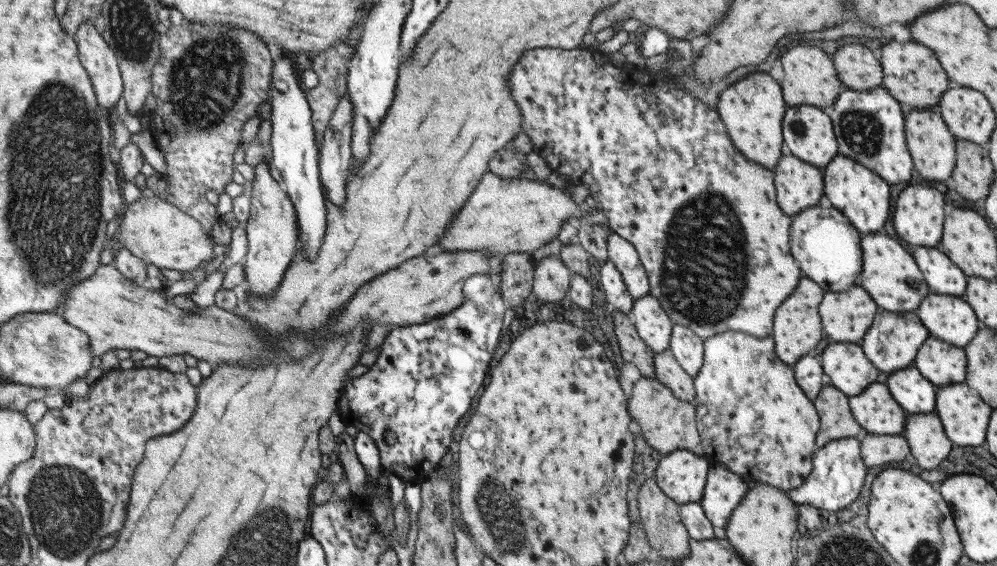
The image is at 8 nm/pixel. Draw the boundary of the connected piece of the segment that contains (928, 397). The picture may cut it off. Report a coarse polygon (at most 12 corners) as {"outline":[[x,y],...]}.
{"outline":[[914,366],[888,378],[906,412],[932,412],[936,388]]}

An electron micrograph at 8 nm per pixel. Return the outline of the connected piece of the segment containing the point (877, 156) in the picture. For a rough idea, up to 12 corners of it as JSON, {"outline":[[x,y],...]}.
{"outline":[[878,86],[833,106],[838,155],[910,180],[900,102]]}

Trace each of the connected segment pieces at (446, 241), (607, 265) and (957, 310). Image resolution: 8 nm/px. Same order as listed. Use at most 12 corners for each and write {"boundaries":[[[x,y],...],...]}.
{"boundaries":[[[481,176],[435,250],[531,253],[585,205],[541,180]],[[610,259],[601,264],[602,285],[612,310],[631,314],[635,300]],[[932,293],[916,310],[930,337],[965,347],[980,322],[964,297]]]}

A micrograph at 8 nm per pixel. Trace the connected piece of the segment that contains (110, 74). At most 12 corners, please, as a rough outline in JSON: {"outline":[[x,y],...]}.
{"outline":[[92,24],[75,40],[97,102],[111,111],[123,96],[120,64]]}

